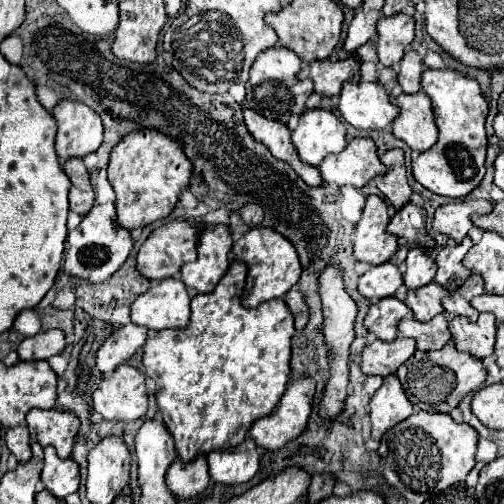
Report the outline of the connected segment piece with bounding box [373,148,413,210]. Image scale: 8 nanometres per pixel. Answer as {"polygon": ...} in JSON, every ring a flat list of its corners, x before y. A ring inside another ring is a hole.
{"polygon":[[395,148,395,150,387,150,381,156,383,166,387,168,385,174,375,176,373,184,383,192,383,196,399,210,409,202,409,196,413,194,413,190,407,184,407,176,405,176,405,164,403,164,403,150]]}

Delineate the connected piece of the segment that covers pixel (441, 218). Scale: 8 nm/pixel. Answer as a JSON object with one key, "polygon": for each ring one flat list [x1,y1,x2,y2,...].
{"polygon":[[451,202,441,208,437,208,433,218,433,230,441,232,455,242,461,242,465,234,471,230,471,214,473,214,473,202]]}

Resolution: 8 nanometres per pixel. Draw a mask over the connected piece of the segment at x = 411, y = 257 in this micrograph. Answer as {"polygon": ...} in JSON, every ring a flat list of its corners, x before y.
{"polygon":[[411,248,405,260,405,270,403,270,405,286,415,290,433,282,435,270,437,270,435,262,421,248]]}

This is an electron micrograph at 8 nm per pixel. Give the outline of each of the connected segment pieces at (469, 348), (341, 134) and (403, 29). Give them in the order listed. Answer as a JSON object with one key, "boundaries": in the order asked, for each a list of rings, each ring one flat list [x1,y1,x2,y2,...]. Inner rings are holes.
{"boundaries":[[[479,314,477,322,469,322,463,316,455,316,449,320,451,342,461,352,473,354,477,358,485,358,493,354,495,344,495,316,493,314]],[[311,108,299,116,299,124,291,136,299,158,305,164,319,166,327,154,345,148,345,126,325,108]],[[397,14,381,18,377,22,377,56,379,62,387,68,401,62,405,48,415,36,415,22,407,14]]]}

